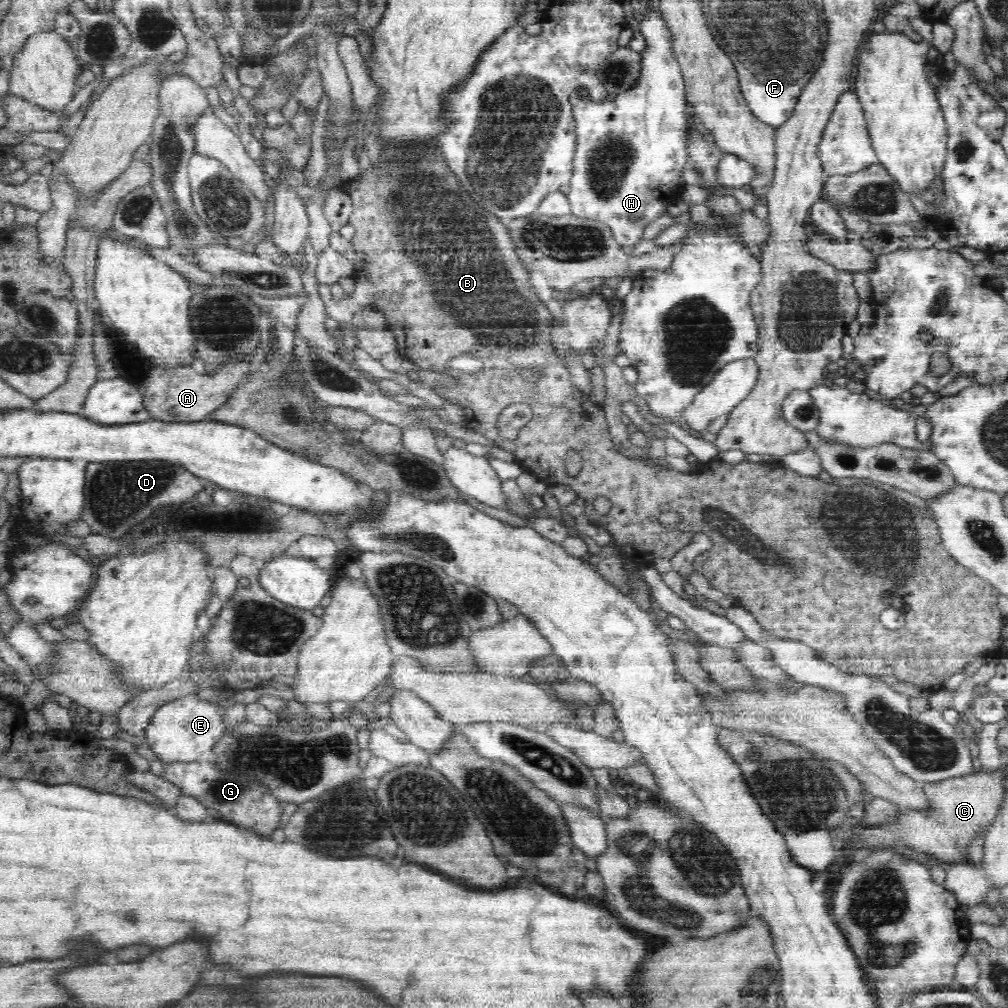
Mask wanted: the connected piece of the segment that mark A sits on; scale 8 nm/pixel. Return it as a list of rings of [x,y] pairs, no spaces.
[[[248,362],[224,367],[216,376],[203,374],[200,368],[160,370],[154,369],[142,382],[142,409],[150,420],[165,423],[203,421],[210,412],[220,408],[238,387],[246,383]]]

